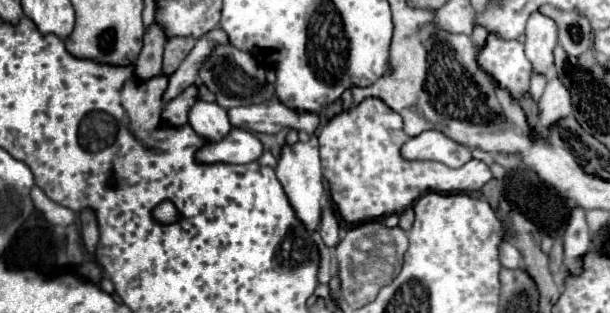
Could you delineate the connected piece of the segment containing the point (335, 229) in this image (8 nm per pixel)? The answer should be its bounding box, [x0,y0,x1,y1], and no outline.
[320,210,340,248]

